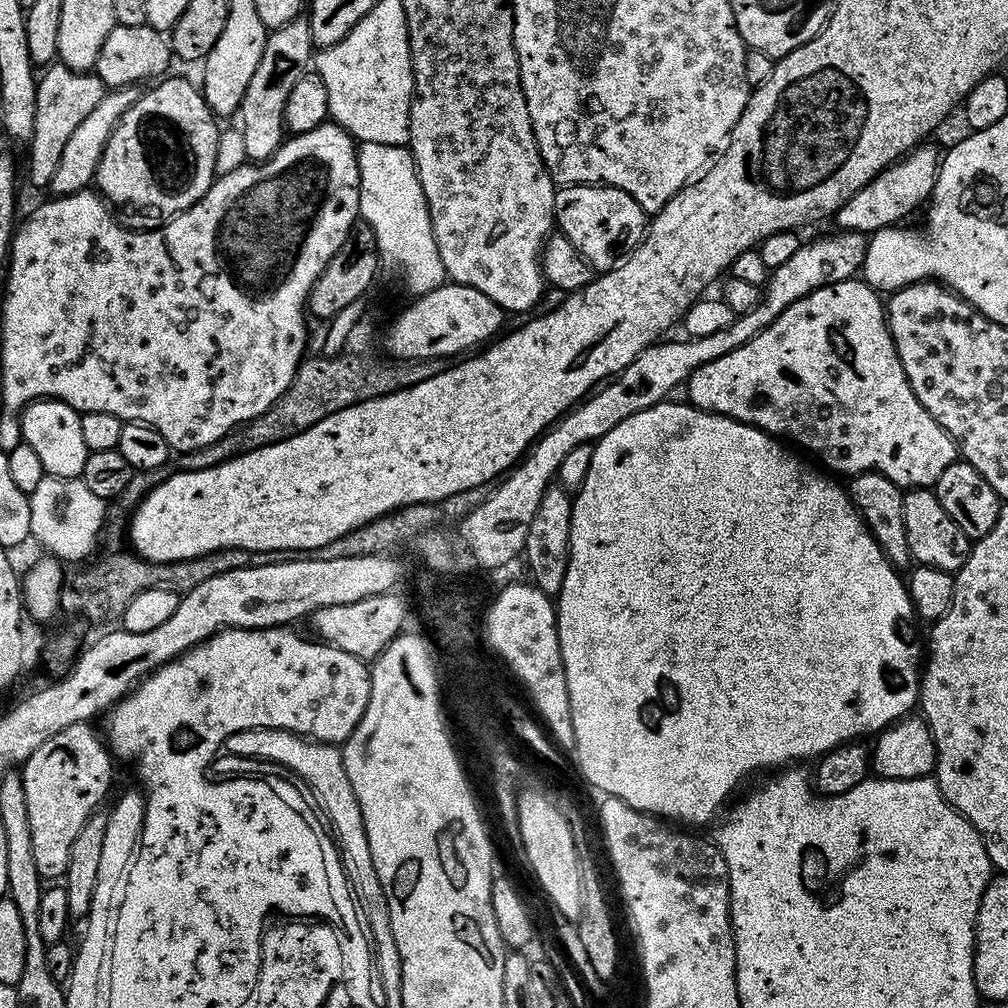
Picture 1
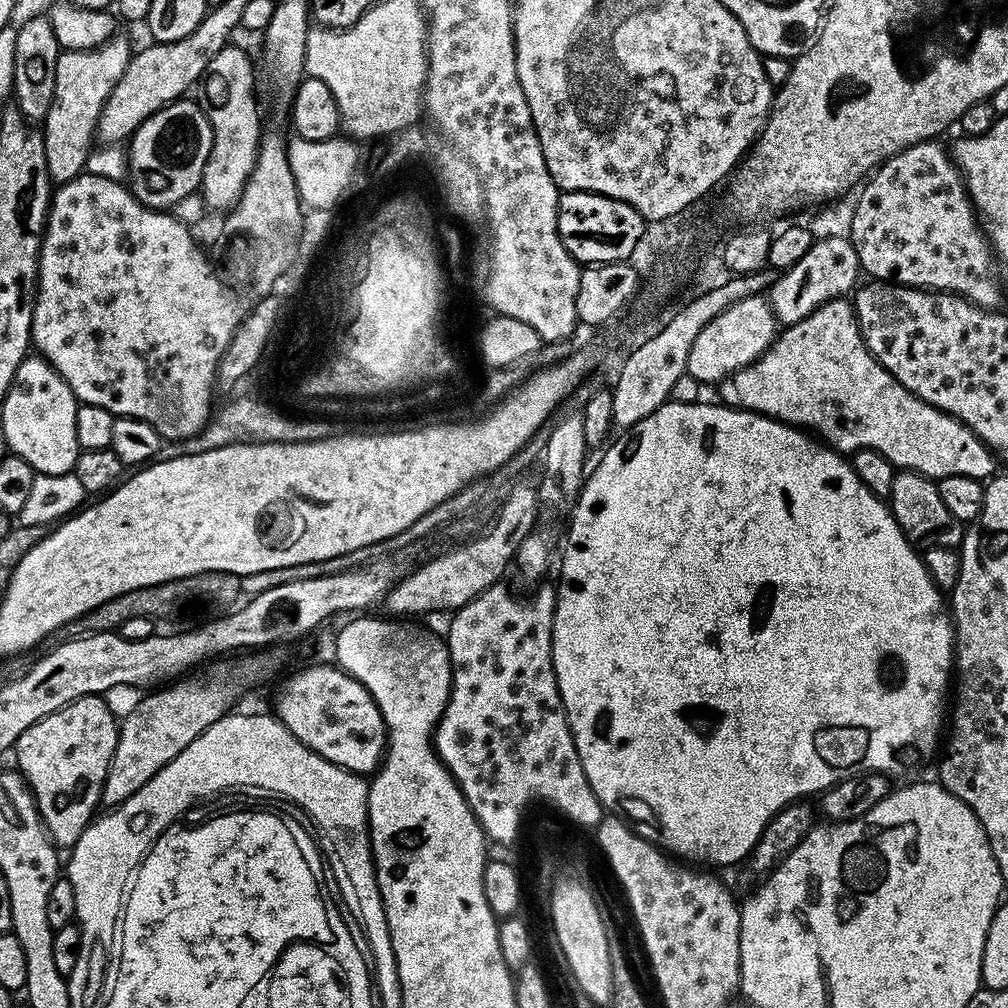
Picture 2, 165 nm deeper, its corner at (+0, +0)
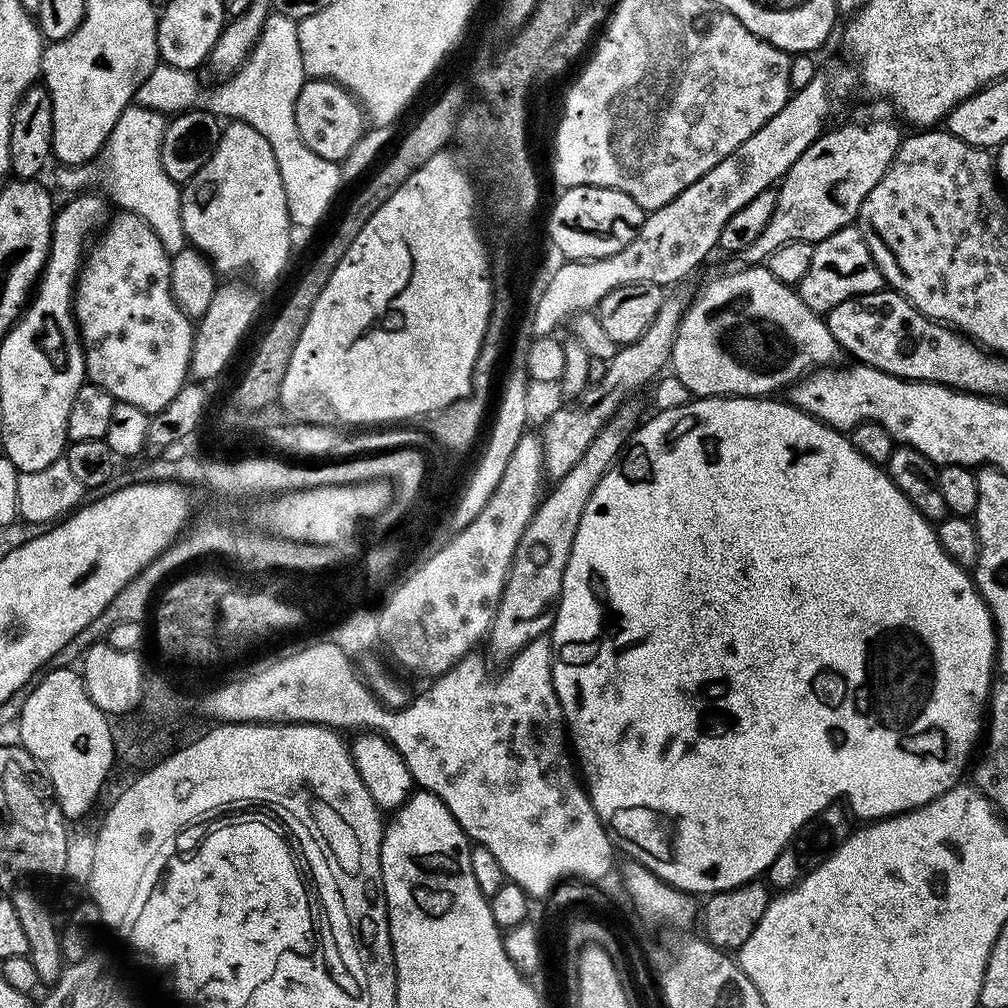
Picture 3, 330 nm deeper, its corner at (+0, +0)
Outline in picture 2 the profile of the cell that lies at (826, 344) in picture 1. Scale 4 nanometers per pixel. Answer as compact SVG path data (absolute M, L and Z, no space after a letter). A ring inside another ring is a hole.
M844 298L826 302L814 310L814 314L802 318L802 322L787 325L764 355L750 366L721 380L718 391L719 399L727 407L771 416L783 424L807 430L841 454L851 454L859 448L873 448L897 469L921 472L937 482L950 474L962 474L984 482L998 468L998 461L990 449L963 422L910 394L906 386L899 384L875 360L864 344L855 307Z

